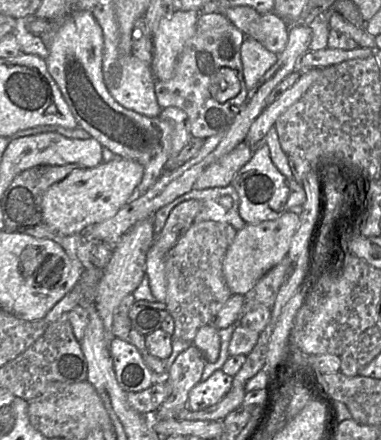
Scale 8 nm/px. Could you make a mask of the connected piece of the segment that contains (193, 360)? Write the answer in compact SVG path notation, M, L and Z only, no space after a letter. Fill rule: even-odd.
M193 345L177 356L167 370L171 393L152 415L153 420L174 419L181 410L187 408L189 392L201 382L206 362L200 350Z

